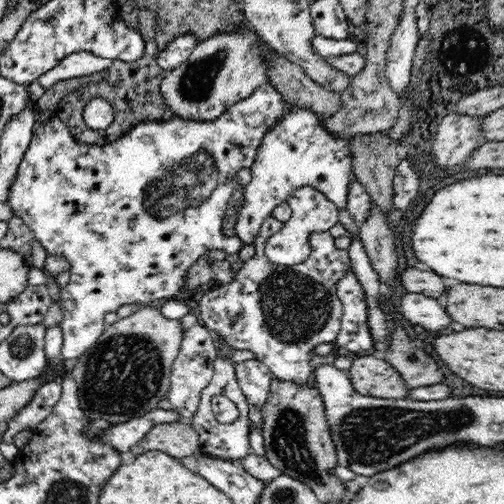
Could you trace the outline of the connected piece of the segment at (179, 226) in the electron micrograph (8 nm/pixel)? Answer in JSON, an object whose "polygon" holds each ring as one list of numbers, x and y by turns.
{"polygon":[[269,81,259,86,248,98,240,100,228,106,218,118,212,120,188,120,174,116,159,120,146,120,138,122,132,126,126,134,122,134,115,142,104,145,86,145,80,142,79,138,71,133,68,126,57,117,54,110,42,111,37,115,37,121,33,128,32,140,28,150,24,153,23,161,20,163,16,173,15,181,11,186,11,193,7,202,12,207,15,216,20,217,34,233,35,240,50,254,62,254,71,263,70,280,64,290,60,289,60,302,63,312,60,328,63,333,63,346,61,359,79,358,96,344,99,336,105,330,106,323,104,316,108,312,116,312,120,306,150,306,159,304,170,299,178,299,180,295,186,298,187,295,193,296,201,292,203,295,211,291,217,282,212,280,198,288,187,288,186,275,189,268,202,256,206,256,211,250,224,250,224,252,239,252,243,247,240,239,228,238,222,233,222,225,226,207,232,193,237,187,237,174,243,168,251,169,261,142,267,136,268,131,272,130,283,116,290,110,287,100,276,90,276,87]]}

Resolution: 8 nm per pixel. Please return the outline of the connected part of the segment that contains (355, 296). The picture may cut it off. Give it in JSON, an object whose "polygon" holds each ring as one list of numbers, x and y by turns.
{"polygon":[[352,270,337,284,337,295,342,303,341,330,335,341,336,348,346,348,350,352,363,354,373,350,373,339,366,320,366,297,364,289,356,280]]}

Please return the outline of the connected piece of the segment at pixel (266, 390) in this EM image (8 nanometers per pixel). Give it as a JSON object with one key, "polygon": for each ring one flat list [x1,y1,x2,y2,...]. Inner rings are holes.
{"polygon":[[257,359,236,364,236,377,247,402,262,407,270,397,273,373]]}

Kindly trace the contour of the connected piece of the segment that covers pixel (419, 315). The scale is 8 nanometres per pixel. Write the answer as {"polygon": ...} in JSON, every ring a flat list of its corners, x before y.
{"polygon":[[416,293,402,294,400,314,418,330,438,330,452,322,436,300]]}

